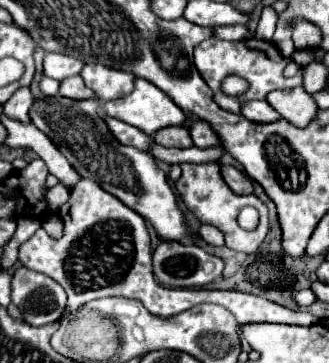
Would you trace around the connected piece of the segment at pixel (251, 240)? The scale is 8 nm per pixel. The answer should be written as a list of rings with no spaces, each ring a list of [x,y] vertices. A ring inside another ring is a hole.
[[[184,163],[182,177],[176,181],[176,189],[178,189],[182,201],[186,203],[186,207],[196,215],[196,219],[200,223],[212,223],[226,235],[226,247],[230,247],[234,251],[242,251],[242,253],[254,253],[260,247],[260,243],[264,241],[264,237],[268,233],[268,207],[256,195],[246,195],[246,197],[236,195],[222,179],[220,163],[200,163],[200,165]],[[246,205],[256,207],[260,213],[260,223],[254,231],[244,231],[236,221],[238,213]]]

